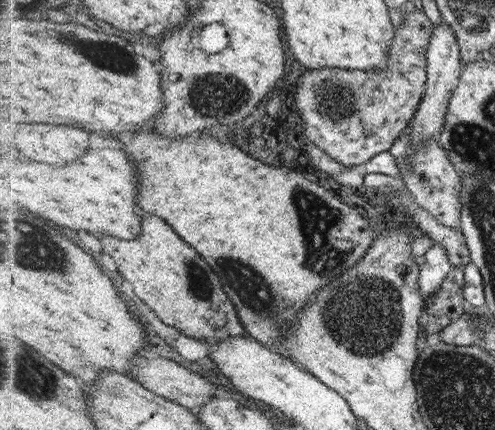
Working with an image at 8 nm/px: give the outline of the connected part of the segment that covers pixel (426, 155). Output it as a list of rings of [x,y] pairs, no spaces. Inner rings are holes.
[[[411,127],[405,128],[389,149],[399,167],[398,177],[404,181],[408,191],[414,196],[415,202],[434,215],[440,223],[448,227],[461,227],[460,190],[463,183],[460,173],[449,160],[447,151],[436,140],[423,141],[423,145],[415,149],[411,143],[410,133],[412,133]]]

